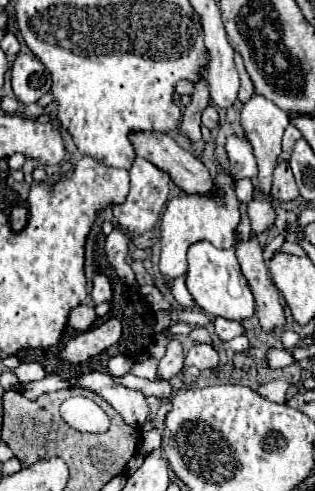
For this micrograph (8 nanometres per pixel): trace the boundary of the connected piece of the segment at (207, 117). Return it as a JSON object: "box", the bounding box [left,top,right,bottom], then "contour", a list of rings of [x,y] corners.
{"box":[201,106,219,130],"contour":[[[208,106],[205,109],[205,113],[202,113],[201,124],[212,130],[218,127],[219,115],[215,108]]]}

